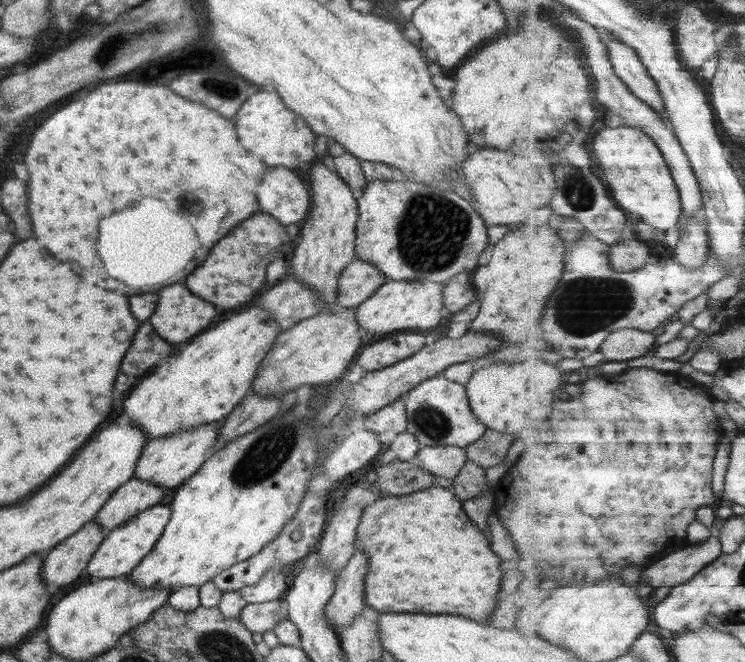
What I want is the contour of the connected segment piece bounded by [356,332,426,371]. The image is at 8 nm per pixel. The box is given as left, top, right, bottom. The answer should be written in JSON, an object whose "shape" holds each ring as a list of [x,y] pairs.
{"shape":[[[395,332],[390,334],[390,338],[386,337],[376,344],[366,345],[356,362],[364,370],[377,371],[415,355],[424,345],[425,338],[420,334]]]}

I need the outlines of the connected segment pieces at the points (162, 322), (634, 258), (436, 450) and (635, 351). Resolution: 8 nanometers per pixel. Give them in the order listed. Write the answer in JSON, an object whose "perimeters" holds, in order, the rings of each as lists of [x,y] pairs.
{"perimeters":[[[[172,284],[172,286],[166,286],[160,292],[158,308],[150,316],[150,324],[154,326],[158,336],[162,336],[164,340],[168,340],[172,344],[179,345],[180,342],[190,341],[194,336],[200,334],[202,330],[208,329],[214,318],[216,318],[216,310],[214,310],[212,304],[208,304],[208,302],[200,300],[198,296],[194,296],[184,284]]],[[[630,240],[626,244],[618,243],[611,247],[611,263],[620,272],[632,272],[644,268],[652,256],[650,246],[640,240]]],[[[444,445],[419,447],[414,463],[436,477],[444,476],[448,480],[453,480],[467,459],[465,449]]],[[[625,328],[613,332],[603,344],[601,351],[609,362],[634,360],[653,354],[658,346],[656,338],[656,334],[641,328]]]]}

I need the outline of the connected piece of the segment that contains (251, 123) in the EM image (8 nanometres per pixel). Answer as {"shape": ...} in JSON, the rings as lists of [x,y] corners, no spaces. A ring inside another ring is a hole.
{"shape":[[[262,88],[244,101],[236,116],[236,130],[240,144],[244,144],[244,148],[248,148],[248,152],[252,152],[254,156],[260,156],[268,166],[284,166],[296,170],[304,162],[314,163],[320,159],[314,152],[316,135],[300,115],[286,108],[274,90]]]}

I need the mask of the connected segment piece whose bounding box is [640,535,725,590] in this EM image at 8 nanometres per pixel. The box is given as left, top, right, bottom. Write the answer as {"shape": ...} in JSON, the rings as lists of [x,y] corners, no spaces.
{"shape":[[[712,535],[700,544],[692,544],[688,548],[660,560],[643,570],[643,582],[647,582],[656,590],[662,586],[676,587],[696,578],[710,563],[718,560],[724,553],[723,543],[719,536]]]}

